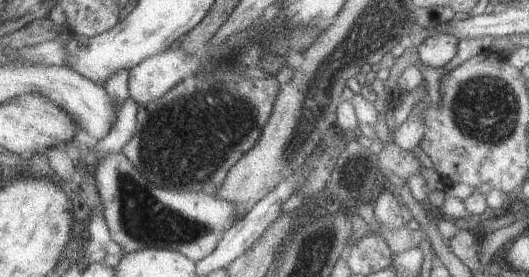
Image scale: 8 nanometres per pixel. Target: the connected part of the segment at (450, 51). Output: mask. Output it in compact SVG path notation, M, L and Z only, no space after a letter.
M444 33L426 39L419 46L420 60L430 67L440 69L447 65L458 52L459 39Z

